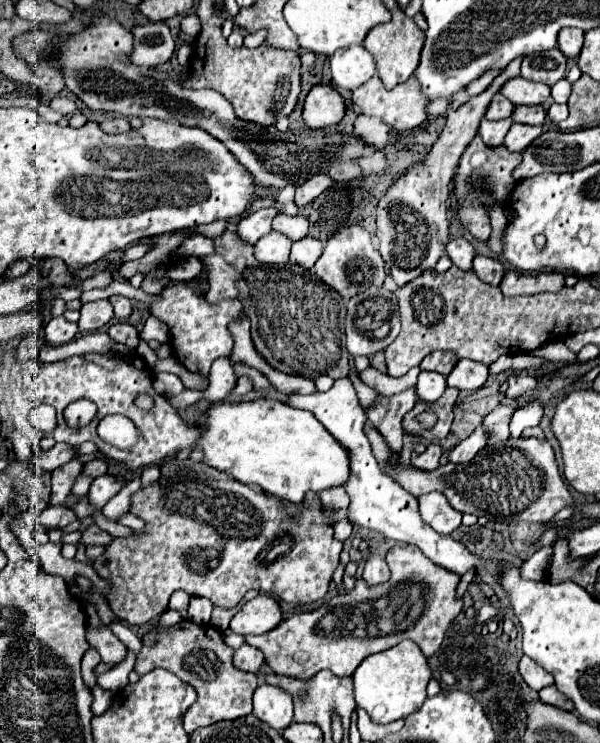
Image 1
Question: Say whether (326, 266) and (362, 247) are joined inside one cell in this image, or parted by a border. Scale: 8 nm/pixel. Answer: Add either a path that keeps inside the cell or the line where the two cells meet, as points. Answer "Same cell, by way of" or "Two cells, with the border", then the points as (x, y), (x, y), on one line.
Same cell, by way of (341, 246)

